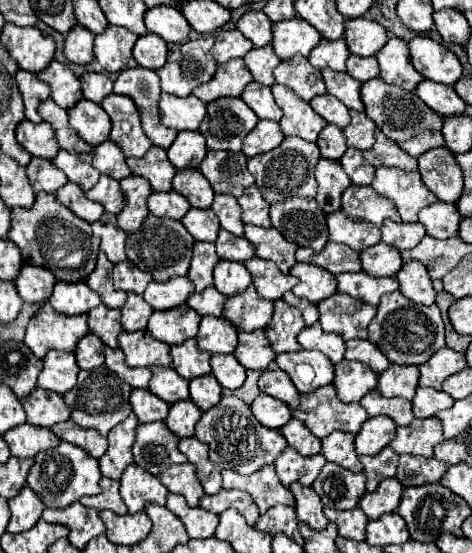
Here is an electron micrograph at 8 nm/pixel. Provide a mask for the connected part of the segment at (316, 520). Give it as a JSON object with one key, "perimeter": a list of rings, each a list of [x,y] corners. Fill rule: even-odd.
{"perimeter":[[[294,483],[294,485],[290,485],[290,491],[296,497],[296,519],[300,523],[310,525],[316,531],[326,529],[328,519],[322,513],[322,501],[314,493],[314,489],[312,487],[306,487],[302,483]]]}

